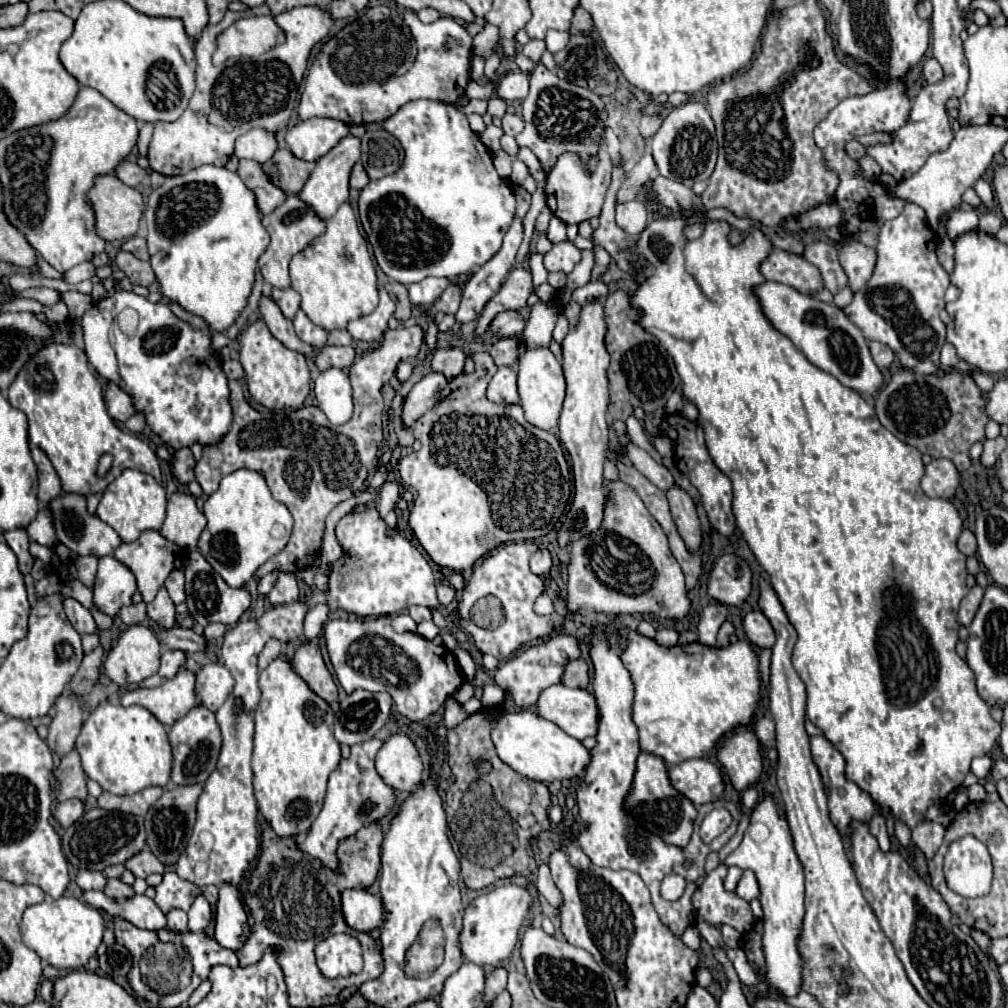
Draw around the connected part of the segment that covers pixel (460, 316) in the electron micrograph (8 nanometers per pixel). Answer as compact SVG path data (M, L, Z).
M516 187L514 195L516 195L516 215L514 215L514 221L512 221L508 233L504 235L502 247L500 247L498 253L494 253L494 255L492 255L492 257L490 257L490 259L488 259L488 261L486 261L486 263L468 279L468 281L466 281L466 285L464 285L462 301L460 301L460 307L458 307L458 311L456 311L456 319L458 319L460 323L468 323L468 321L476 319L476 315L484 309L484 305L496 295L496 291L500 289L502 281L506 279L506 275L510 273L510 269L512 269L512 265L514 265L516 251L518 251L520 243L522 243L522 219L524 219L524 215L526 215L526 211L530 209L530 201L532 201L530 193L524 191L522 187Z

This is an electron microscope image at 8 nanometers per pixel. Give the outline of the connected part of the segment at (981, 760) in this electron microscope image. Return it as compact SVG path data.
M976 757L976 759L972 761L972 765L970 765L970 771L972 771L976 777L984 779L984 777L990 773L990 767L992 767L992 761L990 761L988 757Z

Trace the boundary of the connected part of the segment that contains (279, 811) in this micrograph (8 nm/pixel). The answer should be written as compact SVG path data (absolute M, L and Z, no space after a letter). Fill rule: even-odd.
M282 655L260 671L258 687L262 691L262 699L254 714L254 797L260 813L280 837L304 835L322 809L328 777L340 761L340 743L334 739L334 713L330 705L312 693L306 681L292 669L292 661L282 659Z

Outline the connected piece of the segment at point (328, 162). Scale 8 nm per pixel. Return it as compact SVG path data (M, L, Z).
M344 137L334 149L330 149L324 157L316 161L316 169L308 177L304 189L298 193L298 197L316 213L320 219L330 219L336 209L348 199L348 177L352 171L352 165L360 159L360 139L358 137Z

